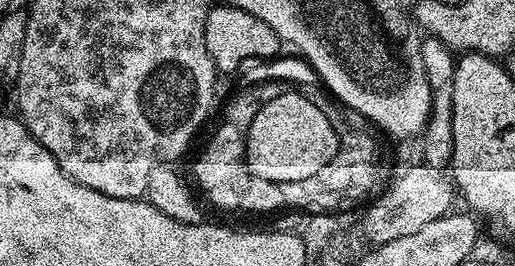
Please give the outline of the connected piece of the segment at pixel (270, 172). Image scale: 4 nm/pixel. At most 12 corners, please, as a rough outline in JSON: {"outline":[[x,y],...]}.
{"outline":[[297,91],[266,103],[245,136],[248,170],[310,179],[341,149]]}

